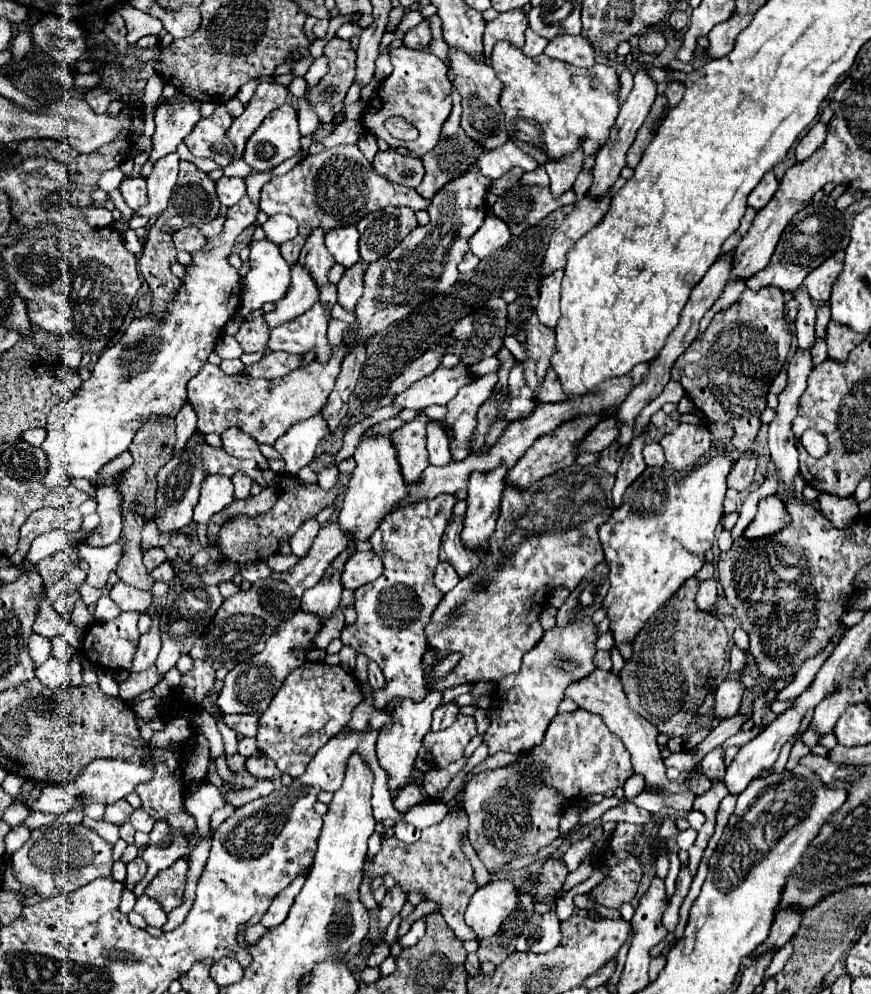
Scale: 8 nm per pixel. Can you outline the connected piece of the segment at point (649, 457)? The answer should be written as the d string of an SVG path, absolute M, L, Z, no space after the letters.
M648 441L644 445L644 449L642 449L642 455L644 455L644 461L646 461L648 467L652 467L652 465L664 465L666 463L664 451L662 451L662 447L656 441Z

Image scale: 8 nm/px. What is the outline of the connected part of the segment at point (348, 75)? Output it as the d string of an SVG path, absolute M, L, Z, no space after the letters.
M330 39L324 55L328 57L328 75L310 89L310 101L314 103L314 109L322 123L328 123L332 119L332 105L340 103L340 95L346 95L354 81L354 61L356 51L350 47L350 41Z

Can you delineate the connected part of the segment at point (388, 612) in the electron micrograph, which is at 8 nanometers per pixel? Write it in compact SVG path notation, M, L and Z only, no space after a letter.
M442 494L420 501L406 509L390 513L380 527L372 533L372 549L384 561L384 573L372 583L356 589L356 613L358 619L342 629L342 643L366 653L386 677L386 687L374 691L376 709L384 709L386 701L394 697L406 697L414 703L426 695L422 677L424 655L424 623L430 621L436 605L442 601L442 593L434 587L432 577L438 565L438 549L442 533L452 517L457 499L452 494Z

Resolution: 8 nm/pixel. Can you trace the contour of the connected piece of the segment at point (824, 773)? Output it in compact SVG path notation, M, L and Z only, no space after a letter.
M806 755L806 757L802 757L800 761L798 761L798 765L804 765L804 767L808 767L814 775L818 775L820 777L820 781L822 783L826 783L826 785L830 785L832 781L834 781L834 773L838 771L838 769L844 769L844 765L836 765L836 763L832 763L832 761L828 761L826 757L818 757L818 755Z

